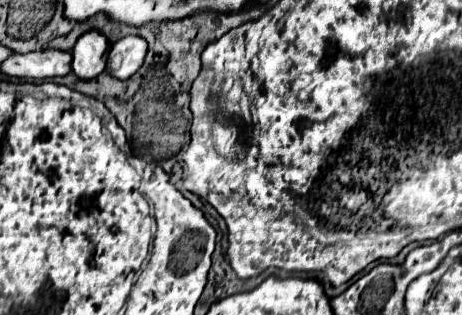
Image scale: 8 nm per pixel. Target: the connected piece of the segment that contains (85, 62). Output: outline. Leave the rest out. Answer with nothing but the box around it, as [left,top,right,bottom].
[71,29,109,79]

